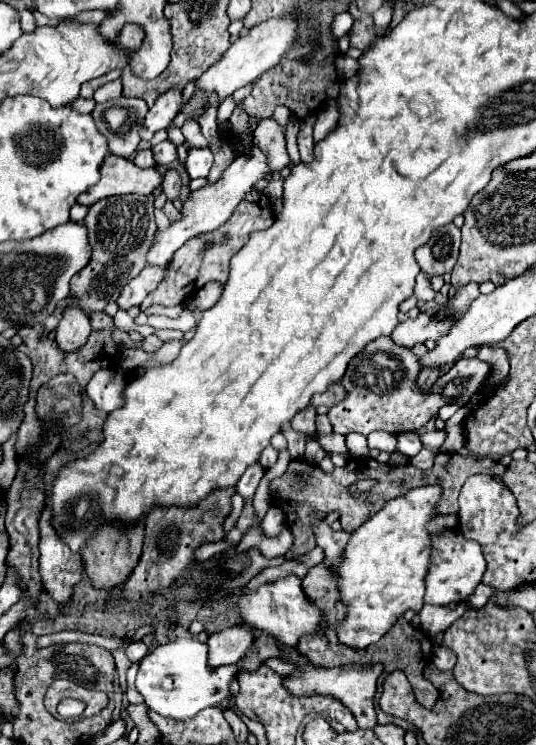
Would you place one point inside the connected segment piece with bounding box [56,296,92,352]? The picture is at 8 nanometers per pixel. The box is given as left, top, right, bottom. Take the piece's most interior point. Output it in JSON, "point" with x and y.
{"point":[72,332]}

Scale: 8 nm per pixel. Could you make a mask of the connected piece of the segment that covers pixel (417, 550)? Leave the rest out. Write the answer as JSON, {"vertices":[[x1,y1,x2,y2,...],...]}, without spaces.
{"vertices":[[418,486,384,504,366,524,362,524,344,550,344,560,334,570,340,574,338,588,348,606,346,620,336,628,342,644,366,648,378,642,406,610,420,612,424,606,426,572,432,552,432,534,426,526,438,516,442,488]]}

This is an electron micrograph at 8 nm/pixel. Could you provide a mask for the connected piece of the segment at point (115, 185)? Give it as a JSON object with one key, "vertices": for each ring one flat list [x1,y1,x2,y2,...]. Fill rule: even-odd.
{"vertices":[[108,156,100,168,102,178,94,188,78,196,78,204,92,206,94,202,116,194,152,194,162,184,162,174,156,168,138,168,122,156]]}

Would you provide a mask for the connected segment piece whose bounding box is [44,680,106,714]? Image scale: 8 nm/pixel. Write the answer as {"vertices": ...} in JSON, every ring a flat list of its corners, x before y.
{"vertices":[[56,680,48,692,46,692,46,698,44,698,44,704,48,708,50,714,56,712,56,706,60,704,60,700,64,698,78,698,82,702,90,702,90,700,96,700,96,698,106,698,104,692,92,692,88,688,82,688,80,684,76,682,66,682,66,680]]}

